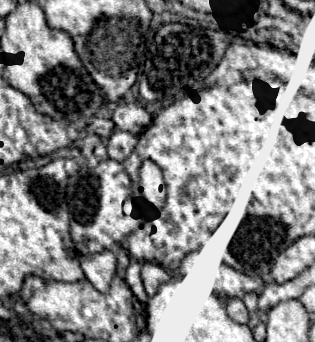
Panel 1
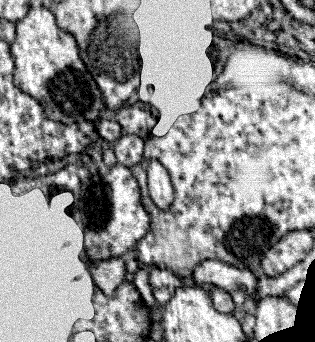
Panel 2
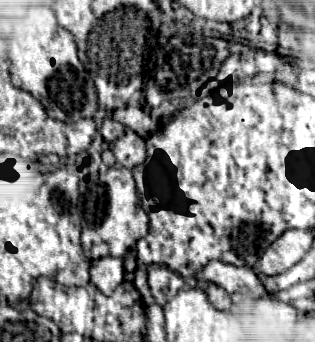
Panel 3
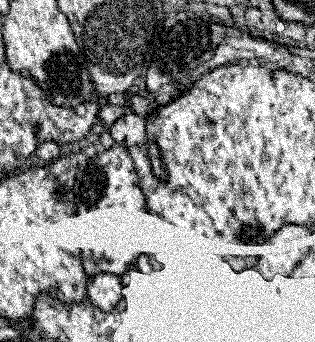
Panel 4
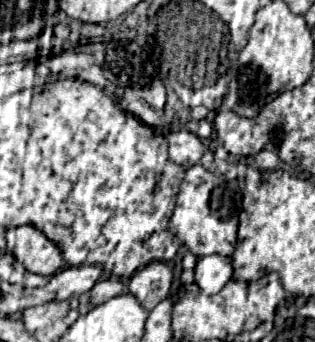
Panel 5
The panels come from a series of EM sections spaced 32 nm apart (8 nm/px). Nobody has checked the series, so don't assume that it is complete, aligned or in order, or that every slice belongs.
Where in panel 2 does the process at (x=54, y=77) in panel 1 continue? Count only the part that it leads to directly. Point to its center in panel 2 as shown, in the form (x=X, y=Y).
(x=48, y=65)

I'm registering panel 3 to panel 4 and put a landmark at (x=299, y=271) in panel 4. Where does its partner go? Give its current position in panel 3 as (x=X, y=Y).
(x=299, y=266)

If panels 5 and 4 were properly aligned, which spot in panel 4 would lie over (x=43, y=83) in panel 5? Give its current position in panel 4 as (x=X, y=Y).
(x=270, y=67)

